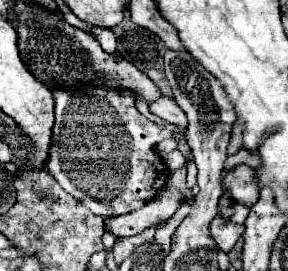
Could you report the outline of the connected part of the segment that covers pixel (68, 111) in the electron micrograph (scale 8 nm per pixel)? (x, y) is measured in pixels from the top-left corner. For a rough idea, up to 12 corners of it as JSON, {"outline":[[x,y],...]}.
{"outline":[[55,88],[47,170],[101,218],[167,182],[129,88]]}

